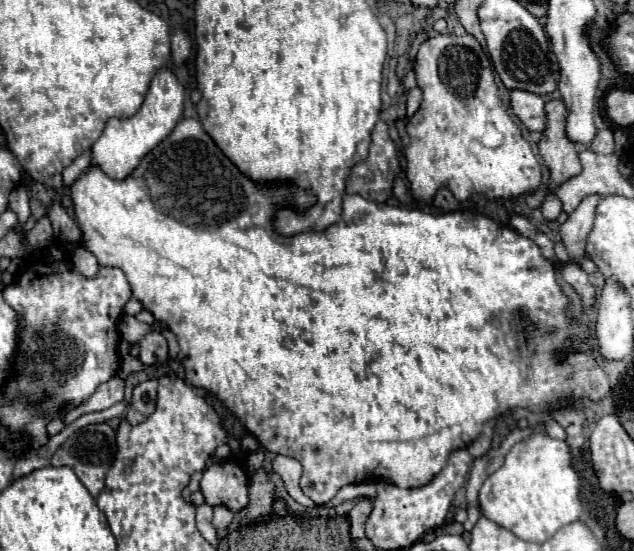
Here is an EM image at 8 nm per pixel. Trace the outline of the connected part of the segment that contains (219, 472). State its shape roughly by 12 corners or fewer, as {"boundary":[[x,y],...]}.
{"boundary":[[236,460],[204,470],[208,506],[248,504],[248,474]]}

